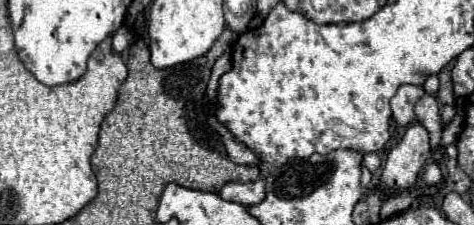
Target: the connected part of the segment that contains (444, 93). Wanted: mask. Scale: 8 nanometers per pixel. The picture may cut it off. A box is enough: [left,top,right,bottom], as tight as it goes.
[438,60,454,104]

